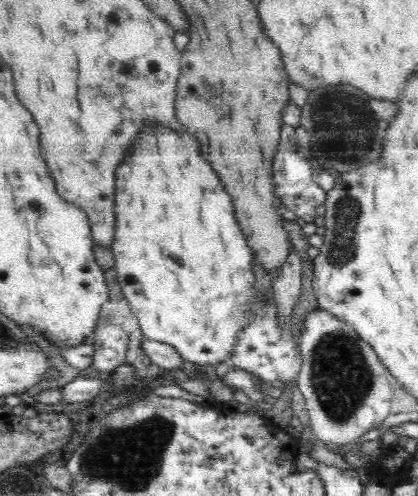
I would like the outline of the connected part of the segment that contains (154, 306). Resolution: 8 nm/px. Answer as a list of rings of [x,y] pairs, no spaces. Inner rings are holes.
[[[146,121],[146,126],[139,131],[138,137],[132,141],[132,149],[127,151],[126,157],[119,163],[115,173],[115,239],[111,243],[114,255],[115,270],[118,282],[122,288],[123,298],[128,300],[132,313],[138,318],[139,328],[148,340],[156,340],[172,345],[178,351],[182,360],[200,366],[217,367],[222,362],[229,362],[234,354],[234,341],[238,339],[239,330],[246,325],[246,305],[250,305],[251,298],[255,297],[255,276],[252,272],[252,249],[248,246],[241,227],[237,223],[230,194],[225,190],[213,166],[201,156],[200,145],[192,133],[186,131],[180,135],[163,125],[151,125]]]

